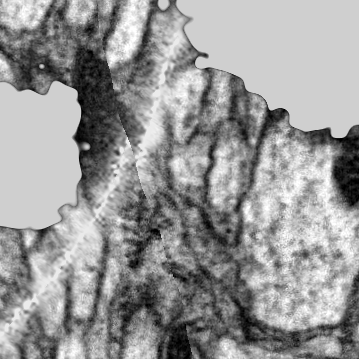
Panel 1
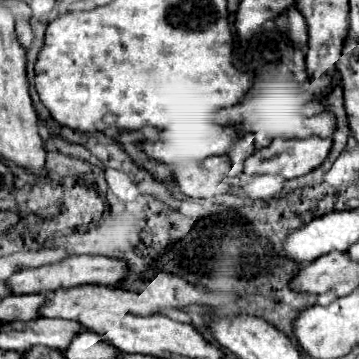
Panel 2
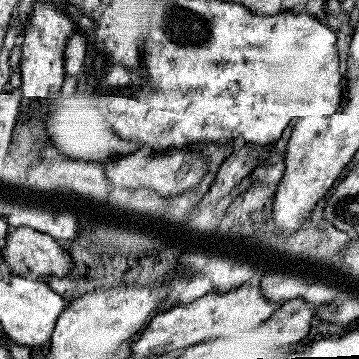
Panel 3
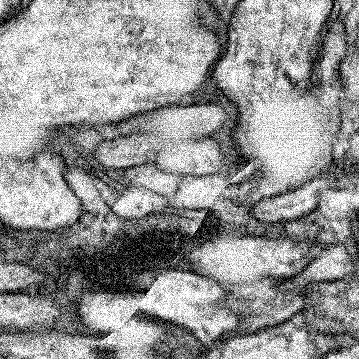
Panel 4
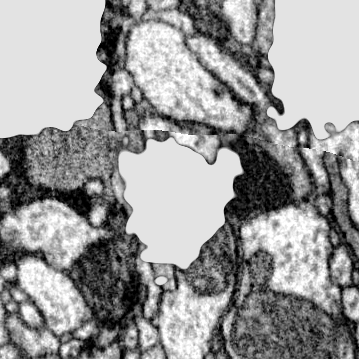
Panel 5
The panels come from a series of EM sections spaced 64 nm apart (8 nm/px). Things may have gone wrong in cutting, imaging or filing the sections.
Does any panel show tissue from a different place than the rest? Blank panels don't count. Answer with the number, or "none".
5

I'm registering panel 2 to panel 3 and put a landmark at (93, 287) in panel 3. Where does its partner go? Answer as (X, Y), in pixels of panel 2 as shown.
(253, 305)

